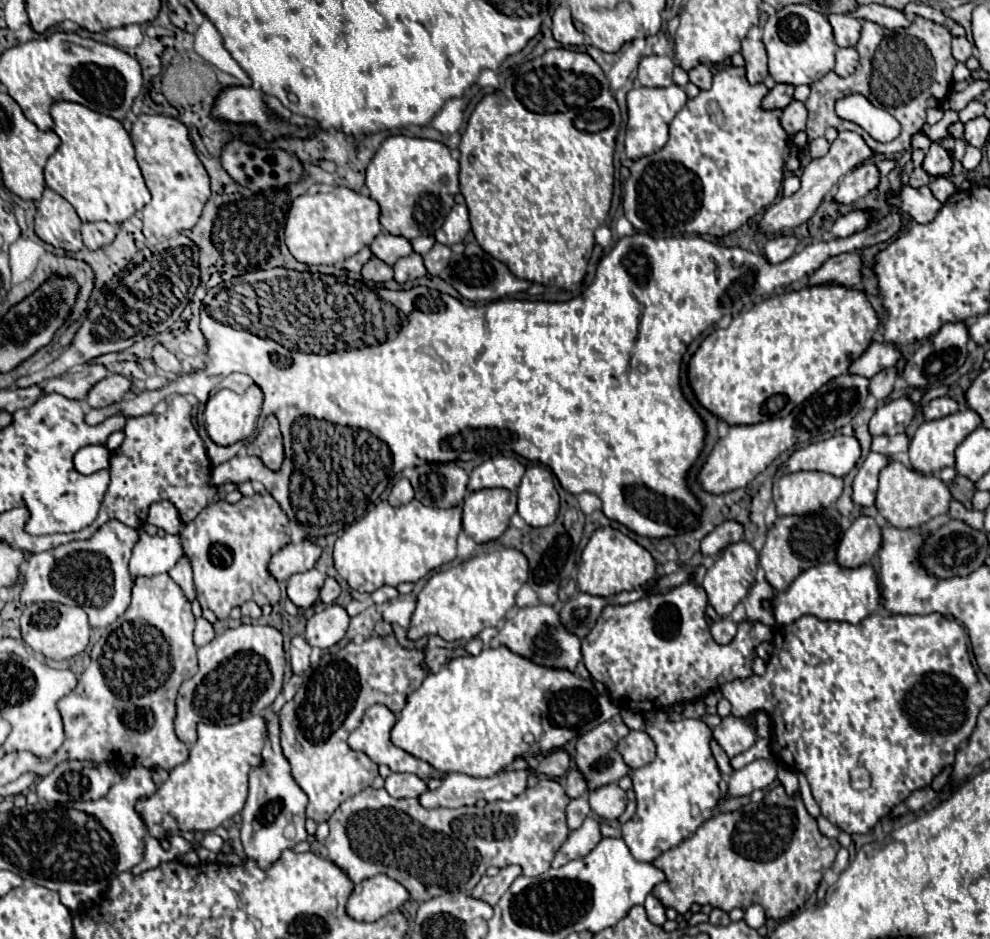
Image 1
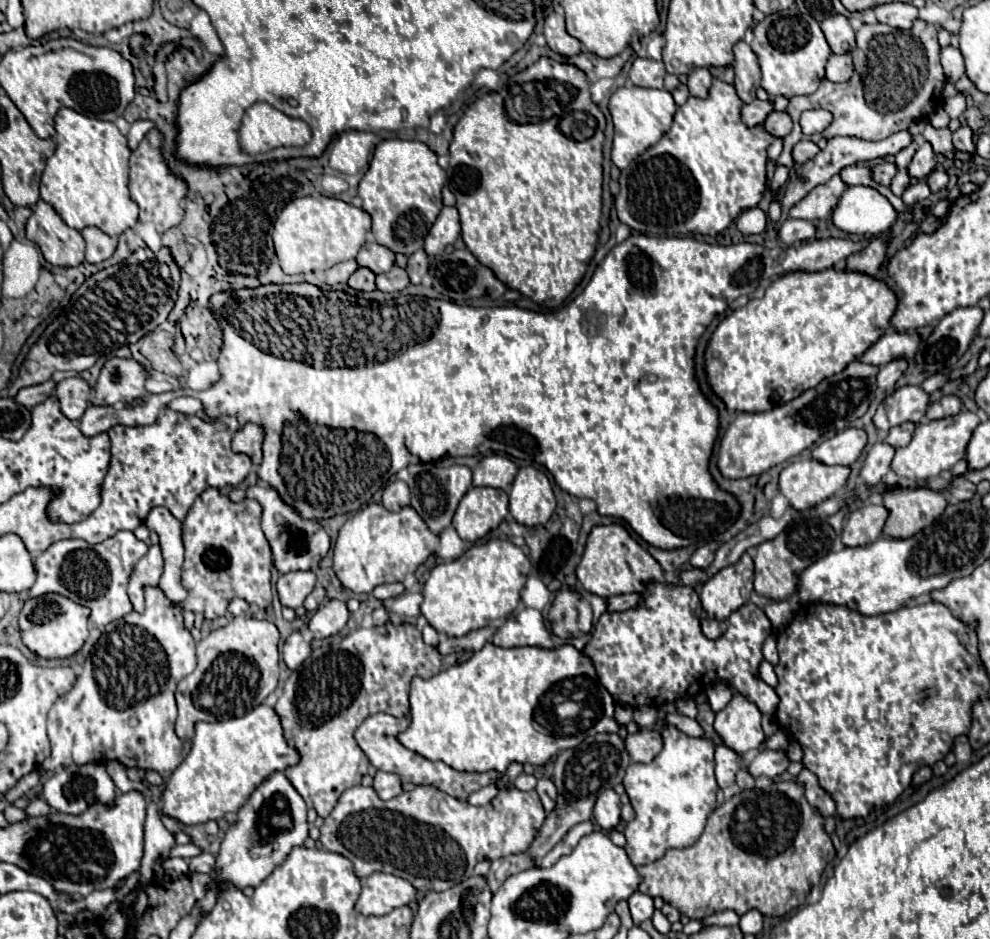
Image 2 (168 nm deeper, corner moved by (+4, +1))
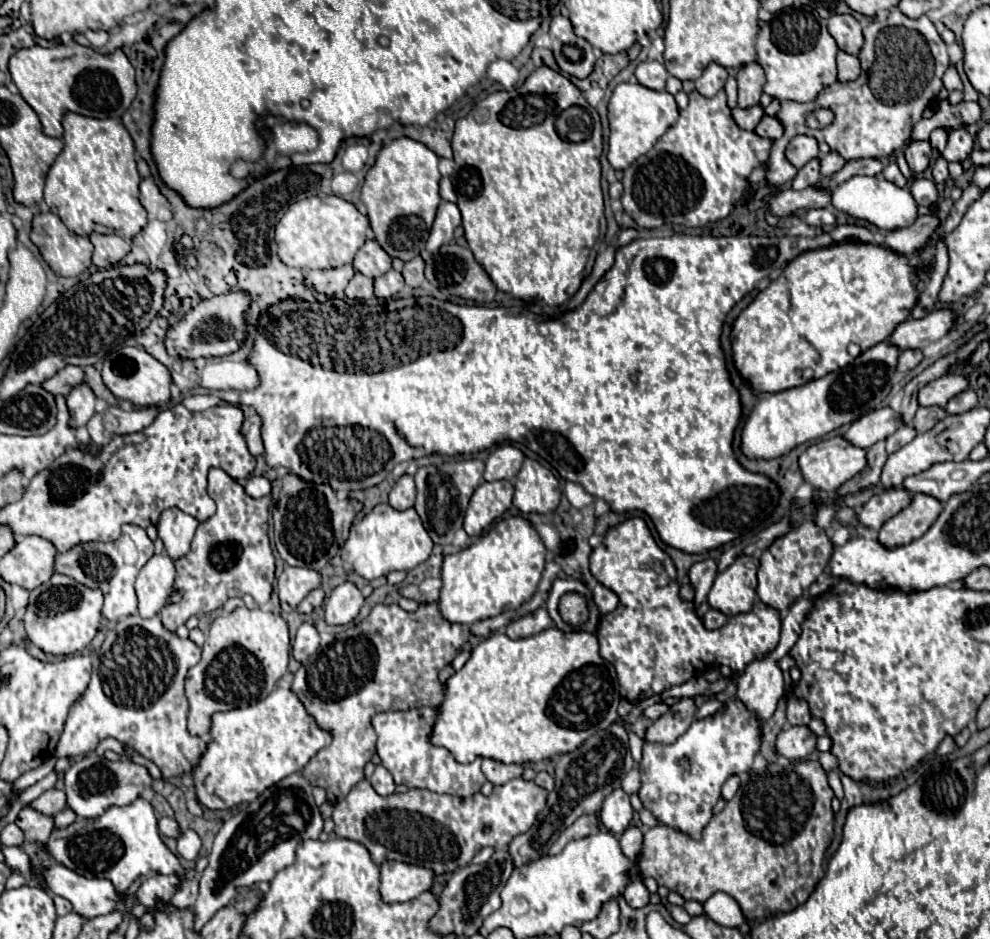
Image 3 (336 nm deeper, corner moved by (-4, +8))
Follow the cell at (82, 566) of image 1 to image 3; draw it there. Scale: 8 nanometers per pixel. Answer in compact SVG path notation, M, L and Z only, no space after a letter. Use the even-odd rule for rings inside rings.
M124 524L122 536L116 542L86 542L86 544L78 544L70 548L68 552L56 554L54 572L70 576L88 588L102 590L104 594L102 614L108 620L116 622L124 616L138 612L134 582L136 582L138 572L150 560L152 554L154 554L154 542L148 538L146 530L142 530L136 524Z

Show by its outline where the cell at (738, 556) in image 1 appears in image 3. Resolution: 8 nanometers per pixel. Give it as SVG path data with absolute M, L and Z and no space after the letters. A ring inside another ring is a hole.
M742 555L736 562L720 572L708 594L708 604L728 618L748 612L757 600L757 569L759 560Z

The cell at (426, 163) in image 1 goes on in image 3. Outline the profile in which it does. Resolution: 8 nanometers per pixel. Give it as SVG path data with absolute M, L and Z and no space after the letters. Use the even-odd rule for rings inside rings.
M402 136L378 152L374 166L366 174L362 202L366 204L366 214L376 234L376 242L392 258L402 258L408 262L424 250L436 218L436 210L442 202L438 192L438 182L442 178L438 172L438 162L438 154L432 152L426 144Z

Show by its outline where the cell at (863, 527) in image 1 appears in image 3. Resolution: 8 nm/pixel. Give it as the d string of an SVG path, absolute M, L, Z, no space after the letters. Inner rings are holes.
M886 490L884 494L872 496L860 510L858 522L870 530L880 530L886 520L896 516L900 510L904 510L910 504L910 494L906 490Z

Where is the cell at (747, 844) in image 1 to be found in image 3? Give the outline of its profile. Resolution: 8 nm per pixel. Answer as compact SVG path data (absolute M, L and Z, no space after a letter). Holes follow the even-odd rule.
M818 760L792 762L790 768L770 764L764 772L750 774L740 784L726 808L708 822L702 840L692 840L688 834L680 834L666 826L646 830L644 846L636 862L638 874L642 880L654 878L670 892L678 892L684 900L696 900L700 904L716 892L726 892L740 904L744 916L750 920L764 920L774 912L790 912L808 900L824 876L822 860L834 832L832 798L834 792Z

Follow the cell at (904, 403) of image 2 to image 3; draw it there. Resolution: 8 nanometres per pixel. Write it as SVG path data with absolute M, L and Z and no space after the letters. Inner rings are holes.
M944 374L918 390L920 406L946 406L950 398L968 388L968 380L960 374Z

